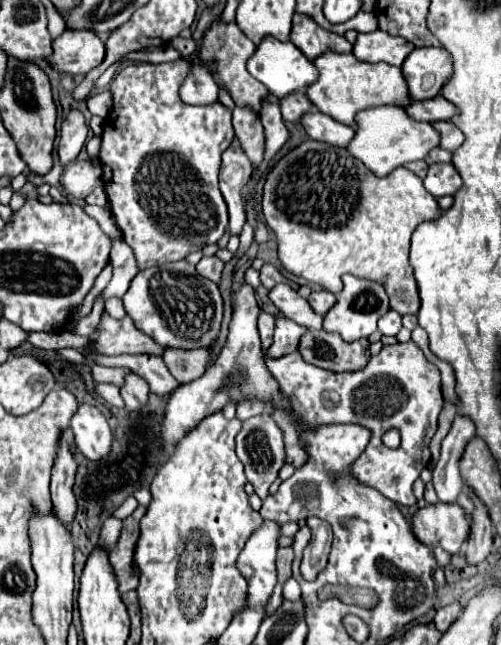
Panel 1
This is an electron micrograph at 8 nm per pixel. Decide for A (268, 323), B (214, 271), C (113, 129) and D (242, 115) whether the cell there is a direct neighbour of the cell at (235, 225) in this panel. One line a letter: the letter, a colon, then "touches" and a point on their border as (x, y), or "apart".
A: apart
B: apart
C: touches (218, 184)
D: touches (245, 152)

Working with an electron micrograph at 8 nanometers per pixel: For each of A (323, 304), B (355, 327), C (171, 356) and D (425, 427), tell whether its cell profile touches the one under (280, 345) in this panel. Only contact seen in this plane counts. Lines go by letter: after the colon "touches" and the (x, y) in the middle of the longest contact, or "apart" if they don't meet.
A: apart
B: apart
C: apart
D: touches (281, 355)

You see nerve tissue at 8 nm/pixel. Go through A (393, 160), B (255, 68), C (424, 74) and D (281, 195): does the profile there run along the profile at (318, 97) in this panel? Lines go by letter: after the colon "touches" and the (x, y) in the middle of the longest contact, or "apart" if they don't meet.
A: touches (373, 107)
B: touches (318, 75)
C: touches (406, 83)
D: apart

